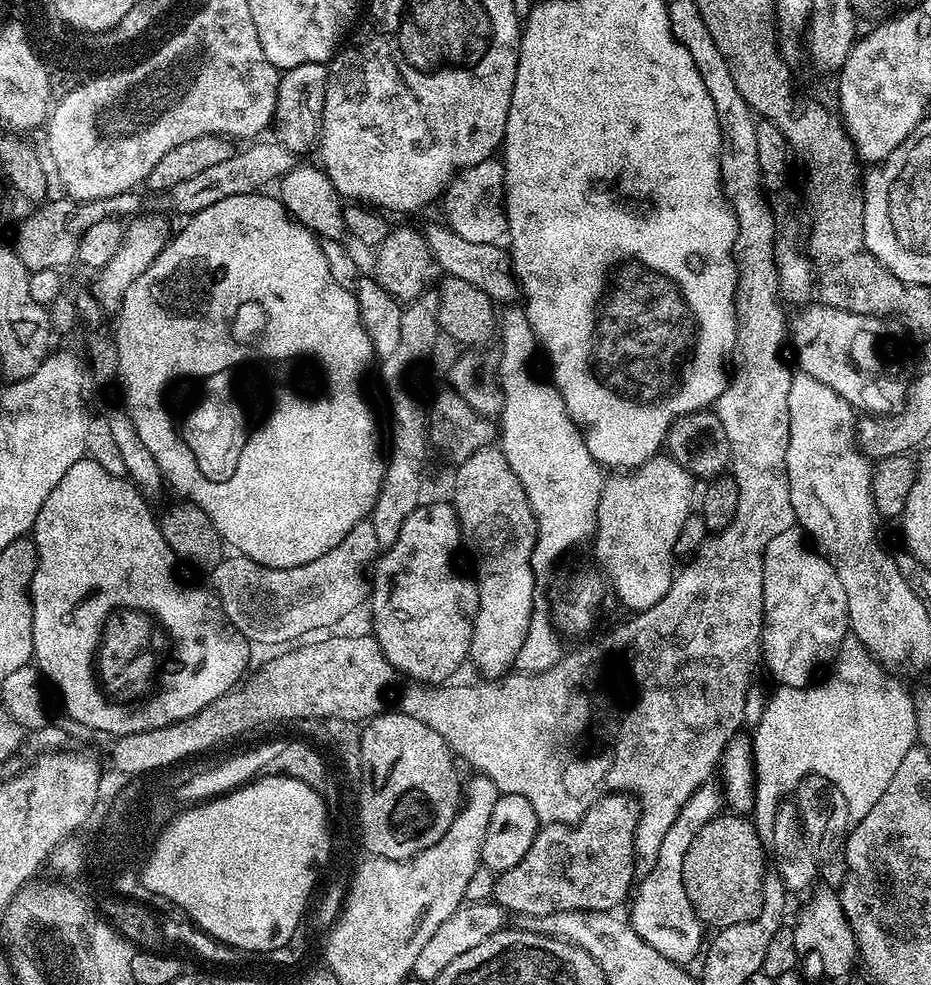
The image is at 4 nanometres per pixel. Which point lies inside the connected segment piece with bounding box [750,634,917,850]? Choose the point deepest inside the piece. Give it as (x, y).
(854, 727)

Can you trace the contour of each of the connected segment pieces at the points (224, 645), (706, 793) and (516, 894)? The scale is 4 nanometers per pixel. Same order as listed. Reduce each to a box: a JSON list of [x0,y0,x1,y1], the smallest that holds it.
[[30,458,250,738],[628,780,723,966],[492,794,640,917]]

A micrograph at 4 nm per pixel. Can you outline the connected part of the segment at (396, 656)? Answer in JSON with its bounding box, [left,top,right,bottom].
[370,502,478,685]

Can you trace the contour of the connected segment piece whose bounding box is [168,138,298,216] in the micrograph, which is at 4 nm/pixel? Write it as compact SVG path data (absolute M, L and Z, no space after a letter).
M272 138L253 141L243 148L245 149L242 151L240 149L235 151L230 158L226 158L221 164L210 166L209 169L202 170L189 181L180 182L178 186L172 188L168 199L171 200L173 208L182 213L182 216L189 216L222 201L223 198L261 191L266 188L266 184L279 181L298 163L297 155L294 152L287 150Z

